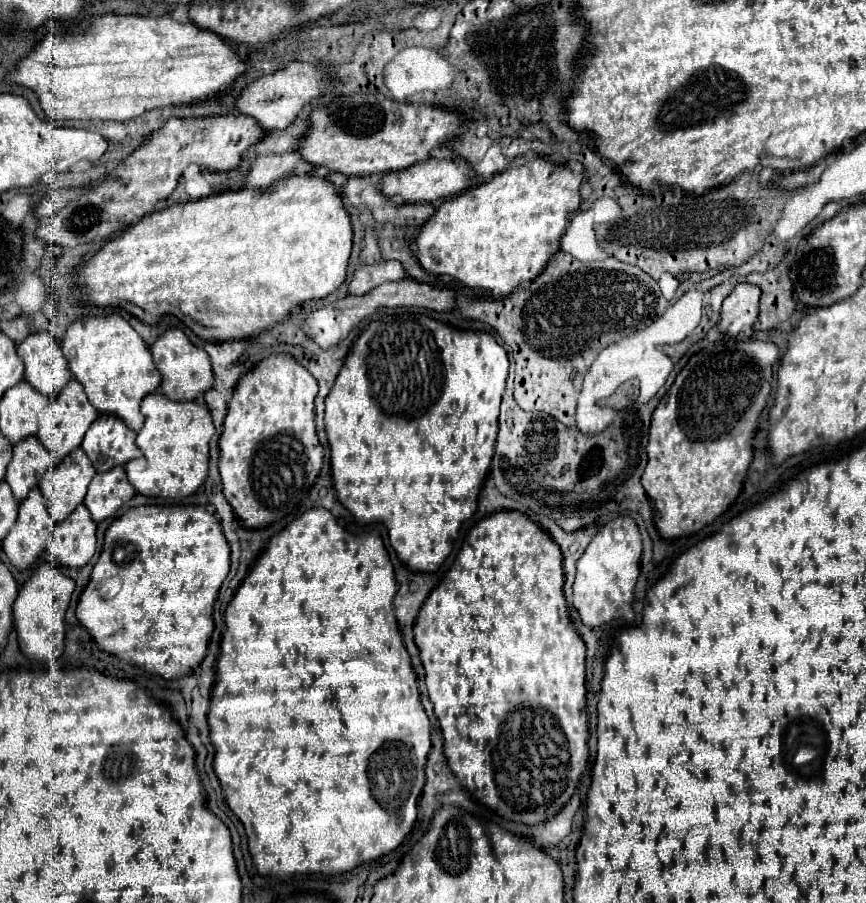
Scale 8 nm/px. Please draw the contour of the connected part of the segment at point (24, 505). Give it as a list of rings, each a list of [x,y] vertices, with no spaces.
[[[40,488],[32,490],[24,502],[20,502],[18,520],[2,542],[2,548],[10,564],[18,570],[30,568],[46,550],[55,522],[50,518]]]

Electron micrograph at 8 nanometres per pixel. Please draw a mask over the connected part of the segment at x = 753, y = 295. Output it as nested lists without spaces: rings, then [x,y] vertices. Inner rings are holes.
[[[736,284],[722,304],[722,316],[718,322],[718,332],[736,338],[742,330],[748,330],[756,322],[760,288],[754,284]]]

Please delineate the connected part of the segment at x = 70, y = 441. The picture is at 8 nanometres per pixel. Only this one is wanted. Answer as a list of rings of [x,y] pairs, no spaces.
[[[70,380],[68,386],[60,392],[60,396],[54,402],[50,402],[50,406],[46,408],[46,412],[40,416],[40,432],[38,432],[38,438],[46,446],[46,450],[54,456],[54,460],[60,462],[66,454],[70,454],[74,448],[80,446],[80,442],[82,442],[88,426],[96,418],[98,418],[98,412],[90,404],[90,400],[84,394],[84,388],[80,386],[80,382]]]

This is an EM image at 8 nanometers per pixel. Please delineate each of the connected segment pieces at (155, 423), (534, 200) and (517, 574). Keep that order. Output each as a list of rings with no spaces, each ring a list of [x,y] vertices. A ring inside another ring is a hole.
[[[148,394],[142,402],[142,414],[146,418],[144,428],[138,432],[136,444],[142,450],[142,458],[128,462],[126,474],[130,484],[138,494],[154,496],[154,498],[186,498],[194,494],[208,476],[208,442],[214,434],[212,416],[208,414],[208,408],[198,402],[172,402],[164,398],[162,394]]]
[[[540,156],[528,162],[512,162],[492,180],[442,202],[434,216],[418,230],[414,256],[430,274],[448,274],[470,290],[486,292],[492,298],[506,298],[524,282],[532,282],[532,278],[544,270],[544,262],[558,252],[560,234],[570,222],[570,216],[578,210],[582,182],[582,174],[576,174],[564,166],[556,166]]]
[[[502,510],[490,514],[488,518],[482,518],[473,526],[466,542],[462,544],[458,558],[454,560],[452,568],[448,570],[440,586],[432,590],[428,602],[424,602],[424,610],[420,610],[420,622],[416,622],[416,644],[418,648],[422,648],[420,658],[426,670],[426,686],[430,702],[434,706],[434,714],[440,722],[440,730],[444,736],[444,756],[448,760],[450,770],[458,778],[460,786],[474,798],[478,798],[482,804],[486,804],[506,820],[522,822],[528,826],[540,824],[550,816],[556,816],[568,804],[588,760],[588,712],[586,712],[586,666],[584,666],[586,644],[574,630],[562,594],[562,584],[564,584],[562,554],[560,548],[552,542],[552,538],[548,538],[548,532],[544,532],[538,524],[534,524],[528,516],[520,512]],[[556,718],[562,720],[564,746],[568,746],[568,766],[564,768],[562,768],[562,730]]]

